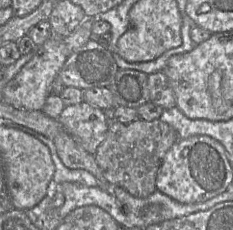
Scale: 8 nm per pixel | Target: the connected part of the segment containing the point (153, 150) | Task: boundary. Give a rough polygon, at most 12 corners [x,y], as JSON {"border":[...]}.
{"border":[[156,119],[110,121],[94,157],[134,197],[156,189],[176,130]]}

